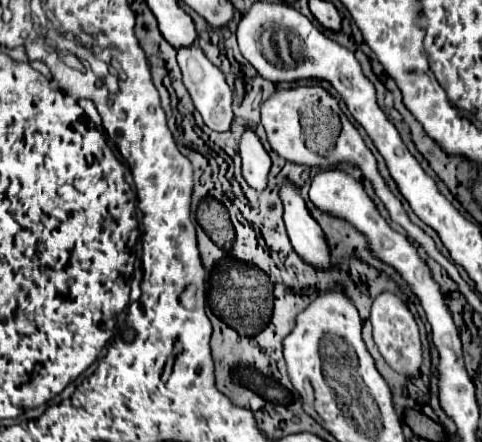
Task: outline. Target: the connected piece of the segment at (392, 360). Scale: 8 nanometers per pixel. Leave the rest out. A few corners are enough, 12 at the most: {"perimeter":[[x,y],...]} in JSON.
{"perimeter":[[394,294],[372,304],[374,342],[404,376],[422,364],[418,324]]}

